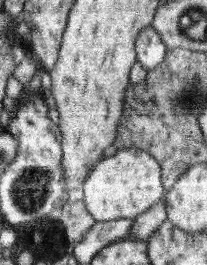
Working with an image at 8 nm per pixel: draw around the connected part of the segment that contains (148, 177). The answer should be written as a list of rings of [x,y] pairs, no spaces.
[[[128,148],[94,164],[83,184],[86,209],[96,221],[134,219],[160,202],[166,193],[162,186],[160,163],[144,150]]]

